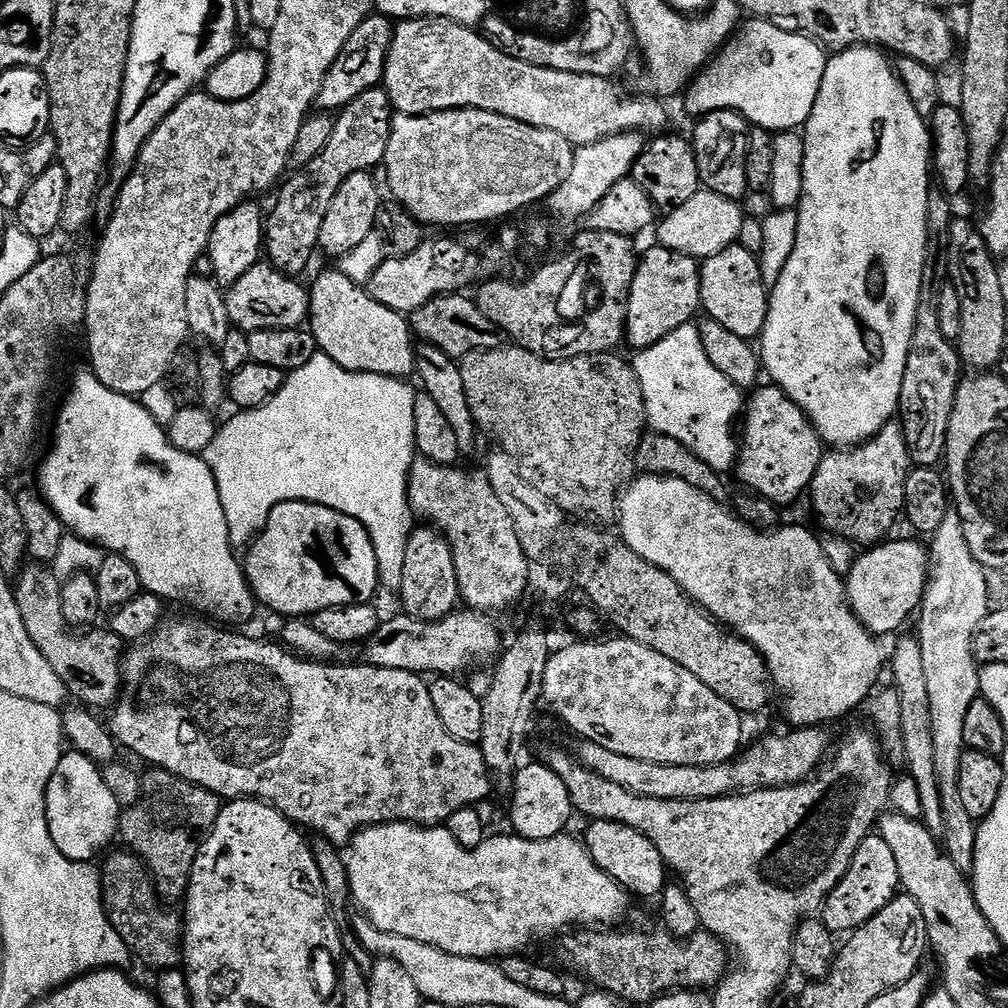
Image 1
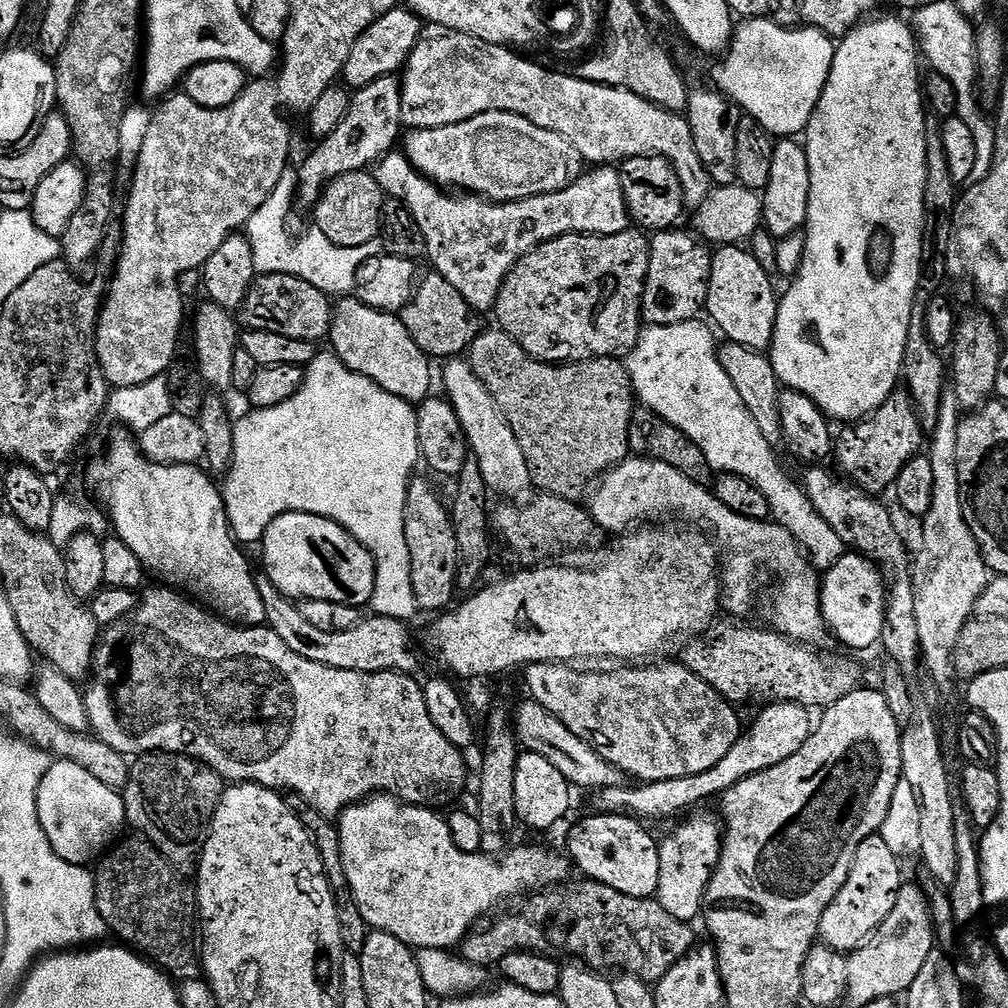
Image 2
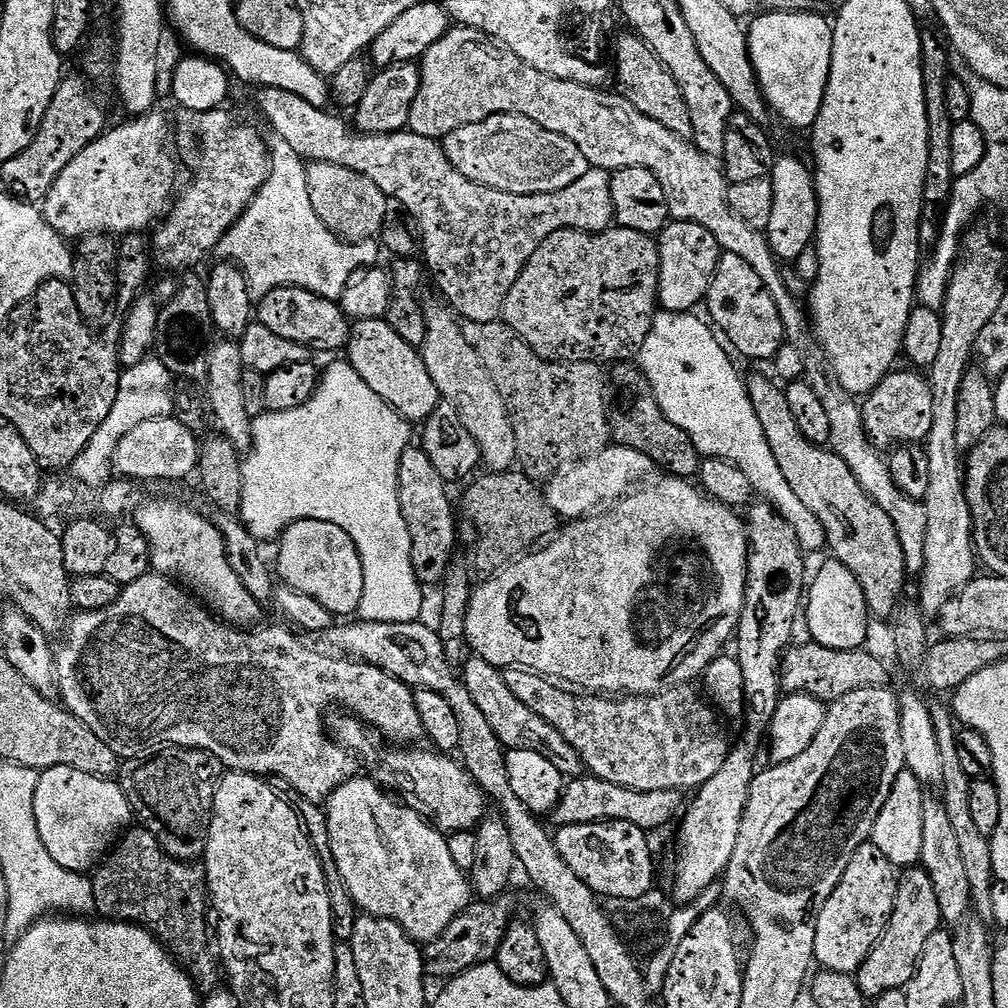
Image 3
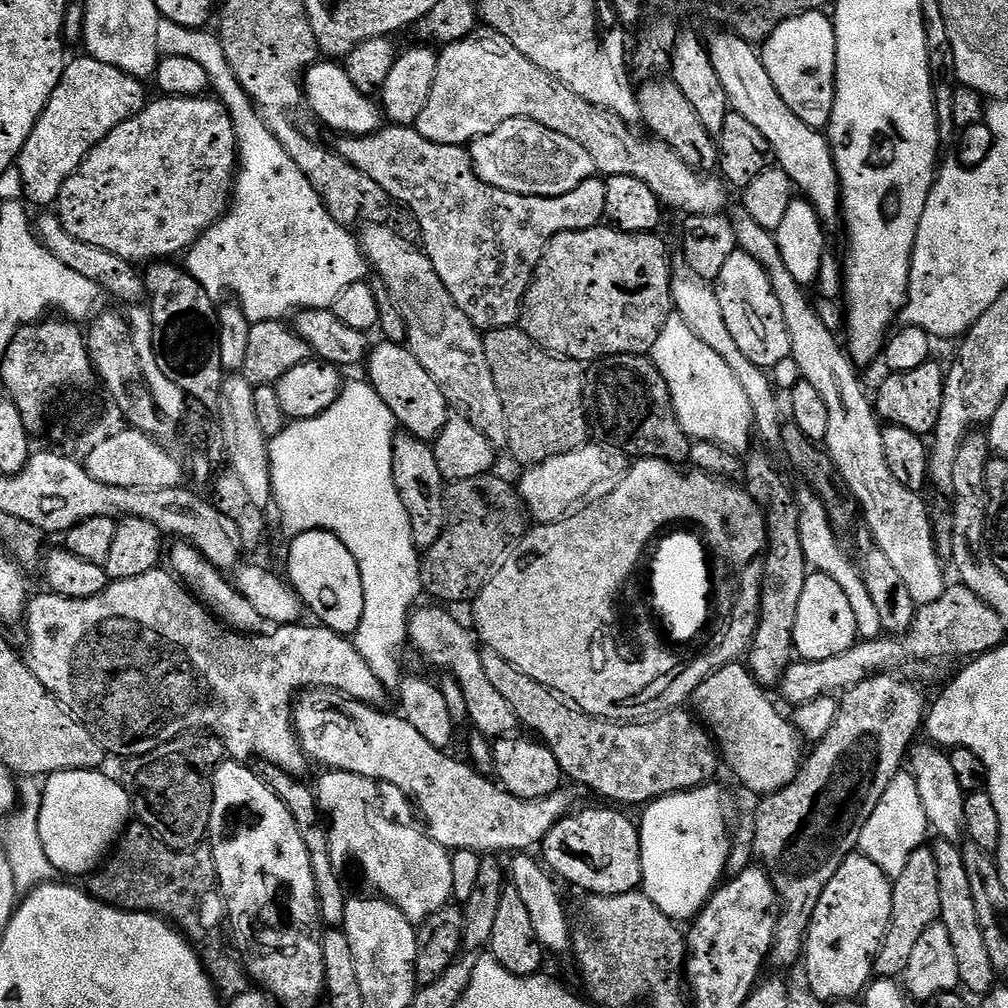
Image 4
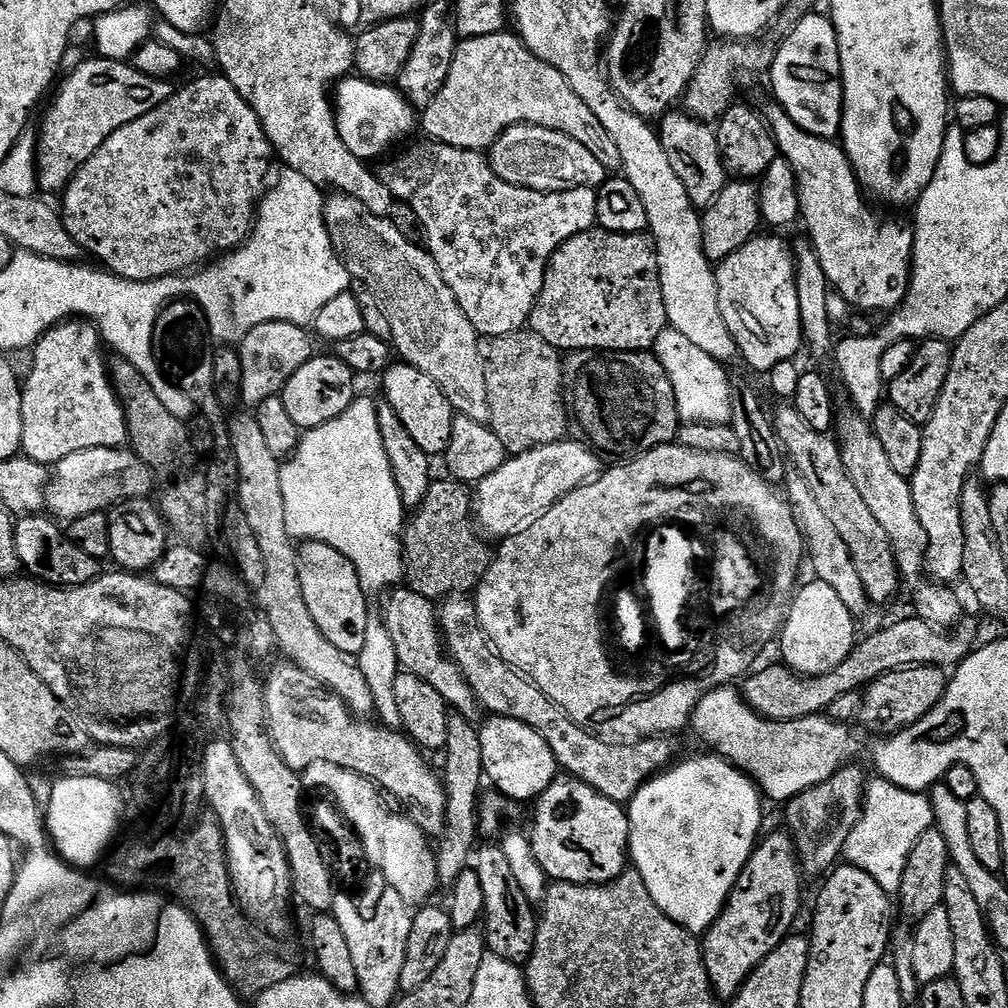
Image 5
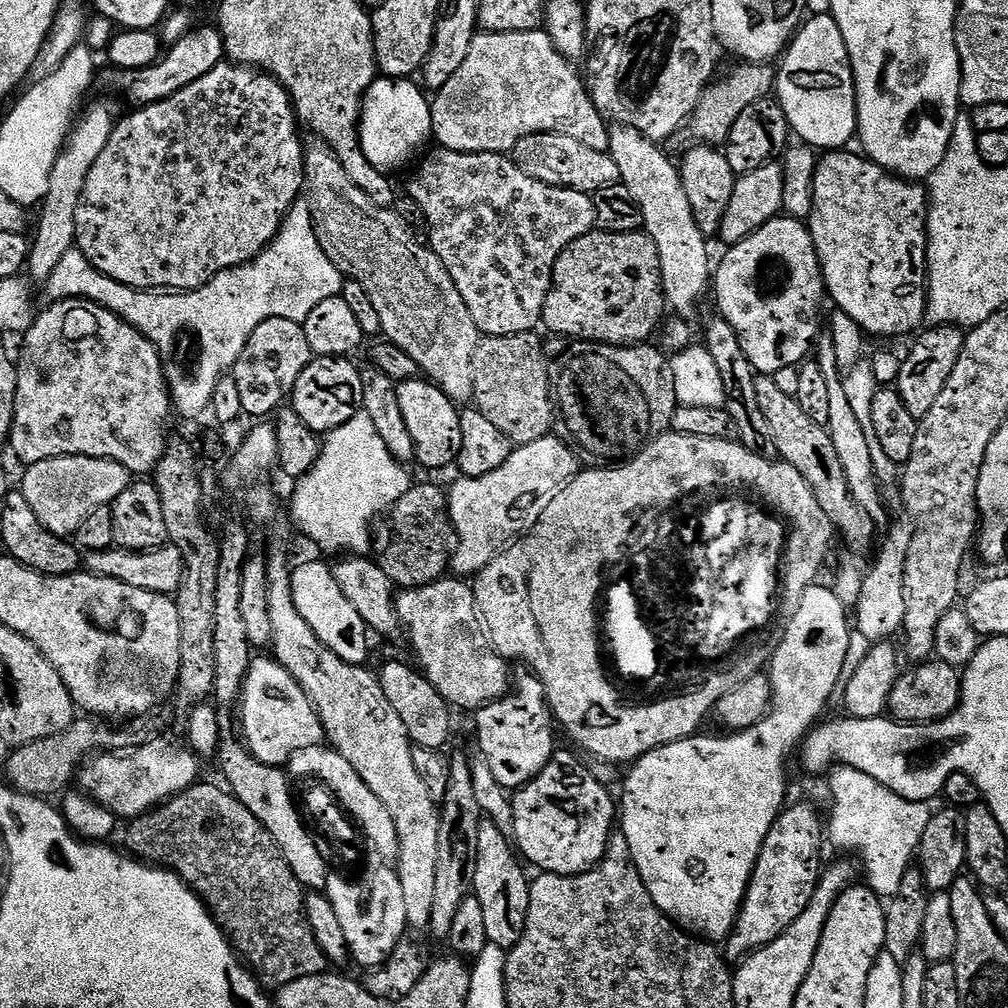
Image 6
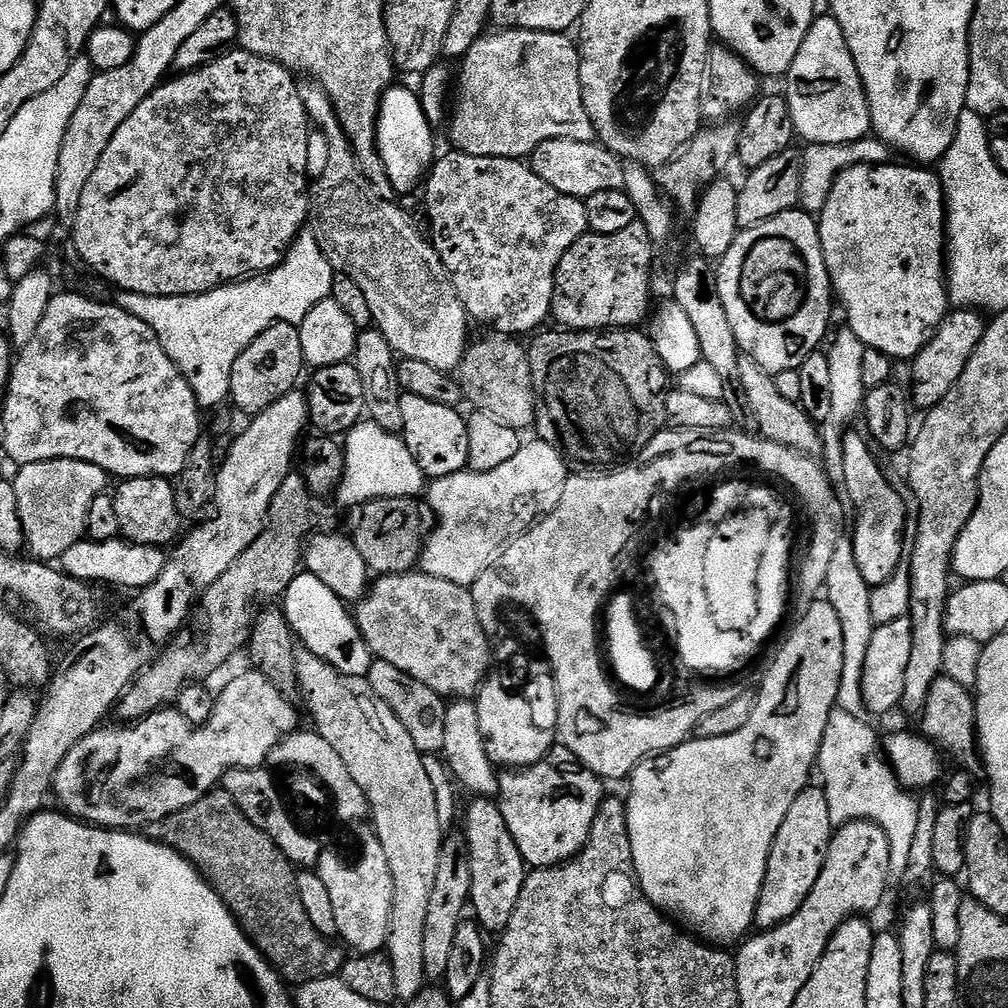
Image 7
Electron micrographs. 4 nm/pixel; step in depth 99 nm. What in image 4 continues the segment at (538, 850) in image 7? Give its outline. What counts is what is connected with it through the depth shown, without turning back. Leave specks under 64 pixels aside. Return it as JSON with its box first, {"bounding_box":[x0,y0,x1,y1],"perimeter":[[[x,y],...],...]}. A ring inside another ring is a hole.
{"bounding_box":[542,807,642,896],"perimeter":[[[581,807],[571,816],[562,818],[562,822],[546,834],[542,845],[543,863],[561,881],[569,880],[574,887],[585,888],[585,893],[594,896],[635,892],[642,884],[642,850],[637,821],[623,816],[619,807],[604,807],[608,808]]]}

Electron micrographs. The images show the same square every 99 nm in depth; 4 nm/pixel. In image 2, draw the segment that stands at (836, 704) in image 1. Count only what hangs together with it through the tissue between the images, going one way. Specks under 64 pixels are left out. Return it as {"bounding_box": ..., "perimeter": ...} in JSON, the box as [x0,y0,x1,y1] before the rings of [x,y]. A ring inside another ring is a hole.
{"bounding_box":[586,458,830,646],"perimeter":[[[629,458],[617,464],[610,472],[604,473],[599,481],[596,493],[592,501],[587,502],[586,508],[590,517],[596,523],[597,529],[609,528],[615,534],[623,533],[631,529],[637,522],[664,522],[667,516],[680,515],[684,520],[693,520],[696,524],[708,523],[708,528],[714,535],[714,543],[722,553],[722,604],[725,609],[729,608],[736,616],[744,616],[752,608],[752,583],[760,571],[772,572],[776,579],[776,585],[772,588],[772,624],[775,631],[783,636],[809,646],[820,646],[824,639],[829,639],[830,629],[824,622],[822,606],[820,605],[821,577],[817,569],[808,563],[799,544],[796,543],[794,534],[786,530],[782,525],[769,522],[768,520],[751,520],[742,518],[742,514],[734,514],[730,506],[718,502],[715,491],[711,487],[690,482],[682,470],[674,470],[666,462],[646,460],[643,458]]]}

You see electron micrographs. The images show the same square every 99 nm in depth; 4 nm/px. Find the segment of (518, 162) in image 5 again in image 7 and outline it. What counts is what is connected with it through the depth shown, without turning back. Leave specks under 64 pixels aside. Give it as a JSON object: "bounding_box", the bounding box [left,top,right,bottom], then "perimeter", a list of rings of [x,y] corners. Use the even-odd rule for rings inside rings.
{"bounding_box":[530,140,625,198],"perimeter":[[[551,140],[542,142],[532,151],[530,166],[542,178],[550,182],[554,190],[562,194],[587,198],[602,190],[621,190],[624,186],[625,165],[620,157],[609,152],[603,144],[593,142],[574,142],[573,140]]]}

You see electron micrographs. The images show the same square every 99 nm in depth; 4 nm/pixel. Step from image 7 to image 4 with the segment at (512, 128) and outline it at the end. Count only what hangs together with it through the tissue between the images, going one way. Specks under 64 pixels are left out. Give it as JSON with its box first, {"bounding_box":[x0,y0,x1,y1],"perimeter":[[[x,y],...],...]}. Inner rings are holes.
{"bounding_box":[414,30,729,217],"perimeter":[[[477,30],[466,38],[453,44],[445,44],[439,49],[438,74],[434,74],[430,102],[426,102],[426,110],[418,114],[418,122],[414,126],[416,131],[422,134],[422,138],[430,138],[430,142],[435,144],[468,146],[473,140],[490,134],[490,130],[498,130],[502,122],[514,118],[533,120],[546,126],[546,130],[554,130],[558,134],[566,134],[566,138],[574,138],[574,142],[581,144],[590,154],[590,158],[594,158],[597,173],[605,177],[633,176],[646,182],[665,209],[673,208],[676,212],[684,212],[685,217],[714,216],[723,213],[724,207],[728,204],[729,189],[723,179],[702,179],[701,173],[686,166],[686,162],[682,162],[682,158],[678,158],[678,154],[674,154],[674,150],[670,150],[670,146],[666,146],[661,140],[655,138],[643,140],[636,130],[613,112],[595,108],[593,104],[586,102],[586,98],[578,98],[578,94],[562,86],[558,78],[534,66],[534,62],[530,62],[530,58],[526,58],[522,50],[517,50],[514,42],[502,38],[502,34],[491,30]]]}

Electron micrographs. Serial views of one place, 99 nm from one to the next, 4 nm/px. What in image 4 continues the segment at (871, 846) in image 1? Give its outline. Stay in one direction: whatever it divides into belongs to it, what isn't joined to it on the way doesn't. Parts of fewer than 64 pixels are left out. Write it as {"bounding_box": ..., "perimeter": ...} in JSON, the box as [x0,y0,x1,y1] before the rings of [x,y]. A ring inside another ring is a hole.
{"bounding_box":[802,850,892,1002],"perimeter":[[[859,850],[852,853],[838,866],[834,878],[826,882],[818,906],[814,906],[808,934],[804,938],[802,962],[806,966],[810,987],[818,999],[823,1002],[837,1000],[855,1000],[868,987],[874,976],[874,965],[880,955],[880,947],[888,933],[892,917],[892,886],[887,874],[875,862],[870,862]]]}

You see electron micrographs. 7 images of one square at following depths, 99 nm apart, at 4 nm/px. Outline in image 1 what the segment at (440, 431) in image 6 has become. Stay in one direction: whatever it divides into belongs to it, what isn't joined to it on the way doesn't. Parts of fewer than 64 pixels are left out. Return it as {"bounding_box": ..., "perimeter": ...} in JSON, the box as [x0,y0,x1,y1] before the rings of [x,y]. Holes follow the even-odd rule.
{"bounding_box":[308,272,417,378],"perimeter":[[[324,272],[310,284],[308,324],[312,337],[316,339],[317,349],[334,362],[338,362],[338,366],[342,366],[348,372],[365,372],[397,378],[408,378],[415,373],[417,349],[414,347],[414,333],[405,313],[390,310],[390,306],[382,306],[382,302],[374,300],[368,293],[367,287],[346,278],[344,272]]]}

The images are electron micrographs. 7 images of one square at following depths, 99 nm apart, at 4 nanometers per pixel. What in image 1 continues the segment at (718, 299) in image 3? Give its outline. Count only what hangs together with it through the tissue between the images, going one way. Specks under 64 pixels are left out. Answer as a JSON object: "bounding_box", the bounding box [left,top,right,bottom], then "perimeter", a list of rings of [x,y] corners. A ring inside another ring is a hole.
{"bounding_box":[700,243,770,342],"perimeter":[[[738,243],[731,244],[722,254],[714,254],[700,264],[700,306],[707,319],[719,322],[752,342],[764,331],[770,290],[763,284],[758,256]]]}

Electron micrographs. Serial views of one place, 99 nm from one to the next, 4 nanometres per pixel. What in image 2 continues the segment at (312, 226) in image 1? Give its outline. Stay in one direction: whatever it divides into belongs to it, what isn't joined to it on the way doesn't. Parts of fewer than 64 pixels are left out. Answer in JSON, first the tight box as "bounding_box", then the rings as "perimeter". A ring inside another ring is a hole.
{"bounding_box":[296,75,404,209],"perimeter":[[[399,75],[383,76],[353,95],[350,114],[346,114],[338,130],[315,145],[316,149],[305,158],[304,165],[296,172],[296,204],[299,207],[315,209],[320,195],[332,181],[351,172],[371,169],[377,160],[397,147],[404,128],[401,83]]]}

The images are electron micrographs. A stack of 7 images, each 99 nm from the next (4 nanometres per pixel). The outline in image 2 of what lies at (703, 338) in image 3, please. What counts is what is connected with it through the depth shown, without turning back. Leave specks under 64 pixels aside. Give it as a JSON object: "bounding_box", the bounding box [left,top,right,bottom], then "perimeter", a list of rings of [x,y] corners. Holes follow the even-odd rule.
{"bounding_box":[626,318,846,570],"perimeter":[[[700,318],[670,326],[645,327],[636,347],[626,357],[633,393],[643,407],[682,430],[682,434],[706,454],[713,473],[729,472],[746,478],[746,482],[754,482],[766,502],[770,502],[771,519],[794,534],[808,563],[817,570],[832,568],[838,558],[846,555],[842,538],[838,538],[834,526],[814,510],[814,502],[810,502],[803,487],[797,481],[795,484],[776,461],[777,449],[762,438],[758,422],[754,422],[750,410],[746,410],[746,402],[742,402],[738,390],[734,390],[734,382],[730,382],[726,370],[722,370],[718,340],[714,332],[712,337],[711,331],[713,329]]]}

